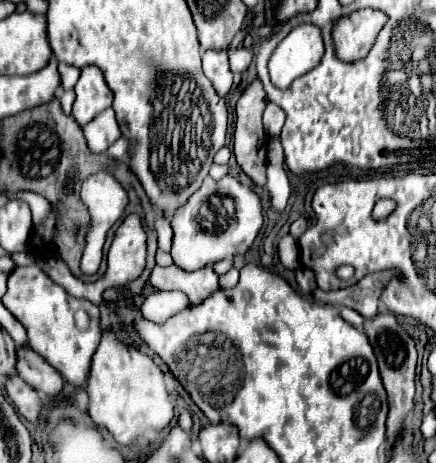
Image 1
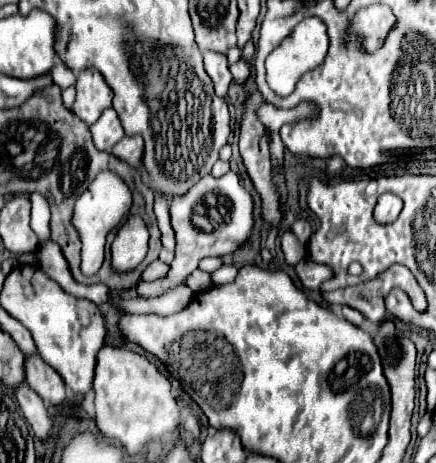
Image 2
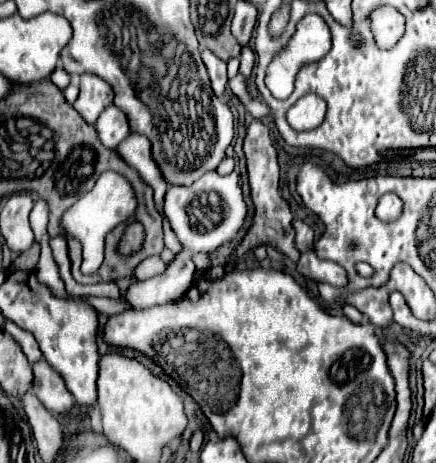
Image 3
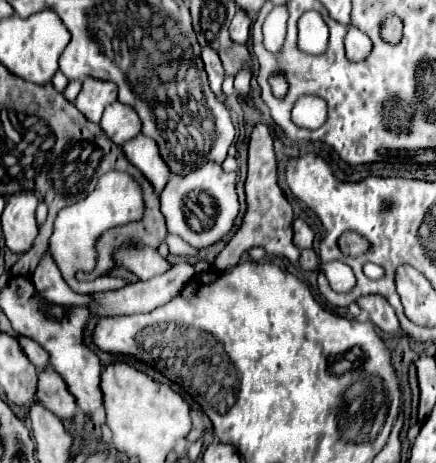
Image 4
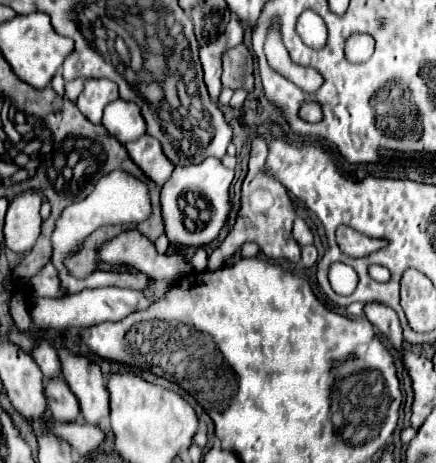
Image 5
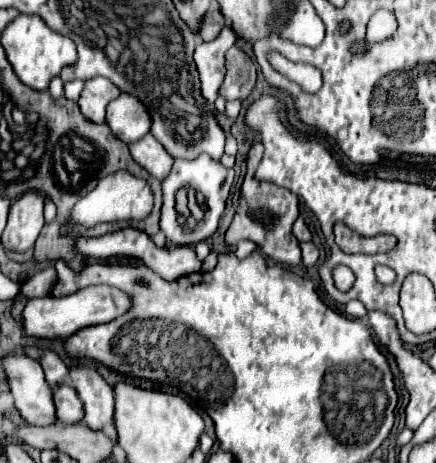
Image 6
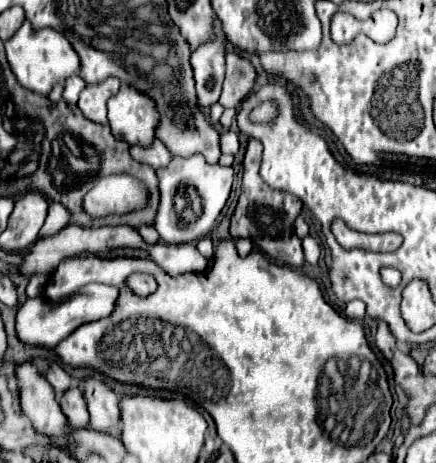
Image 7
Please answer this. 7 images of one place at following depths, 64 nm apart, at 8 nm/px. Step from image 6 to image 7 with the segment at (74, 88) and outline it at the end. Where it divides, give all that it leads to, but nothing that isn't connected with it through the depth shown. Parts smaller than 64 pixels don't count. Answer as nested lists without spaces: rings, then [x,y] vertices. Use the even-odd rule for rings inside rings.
[[[70,76],[66,80],[66,86],[64,86],[64,100],[68,104],[76,104],[76,100],[78,100],[84,86],[86,86],[86,82],[80,76]]]

